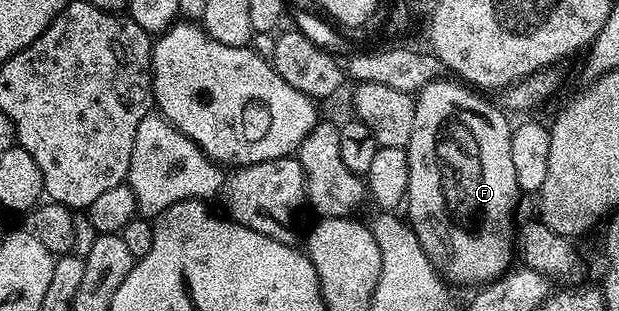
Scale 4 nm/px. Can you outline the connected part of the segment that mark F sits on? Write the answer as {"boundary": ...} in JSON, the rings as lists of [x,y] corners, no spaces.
{"boundary":[[[444,79],[430,81],[415,97],[414,134],[410,134],[407,146],[409,182],[406,221],[444,280],[453,285],[483,286],[499,279],[514,264],[512,215],[516,212],[516,199],[521,199],[522,193],[518,178],[514,178],[514,162],[510,159],[513,125],[508,124],[509,117],[495,103],[492,105],[490,101],[483,100],[479,91],[459,79]]]}

